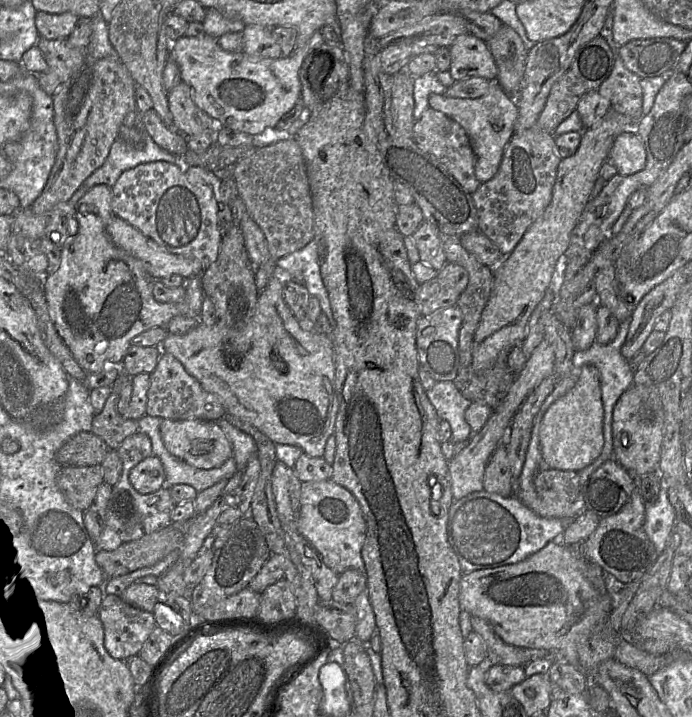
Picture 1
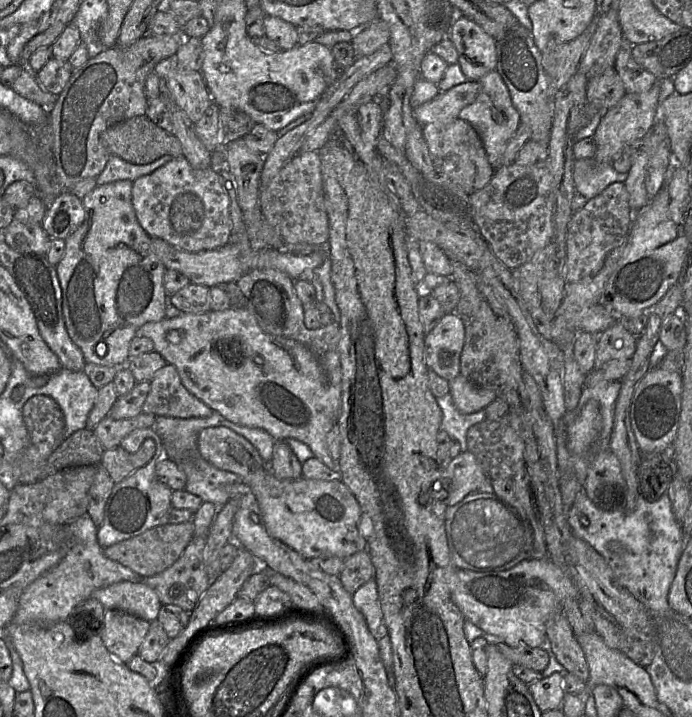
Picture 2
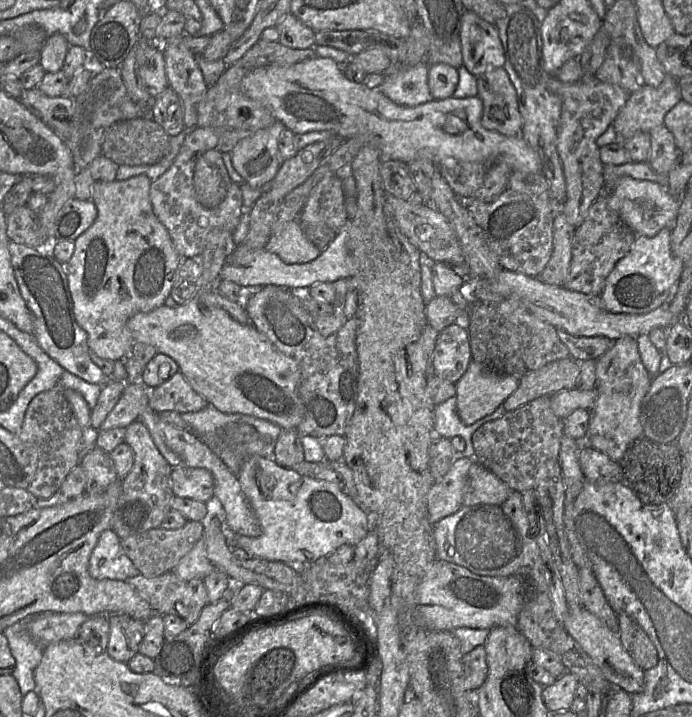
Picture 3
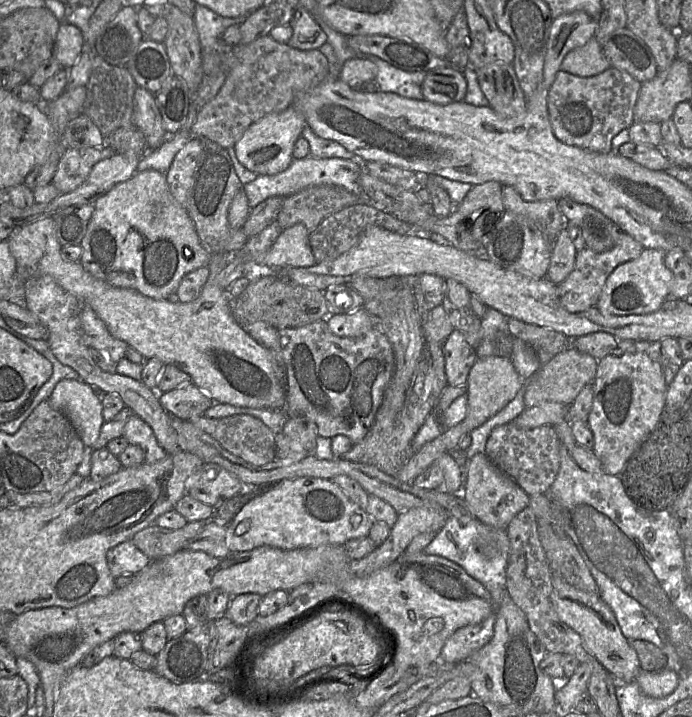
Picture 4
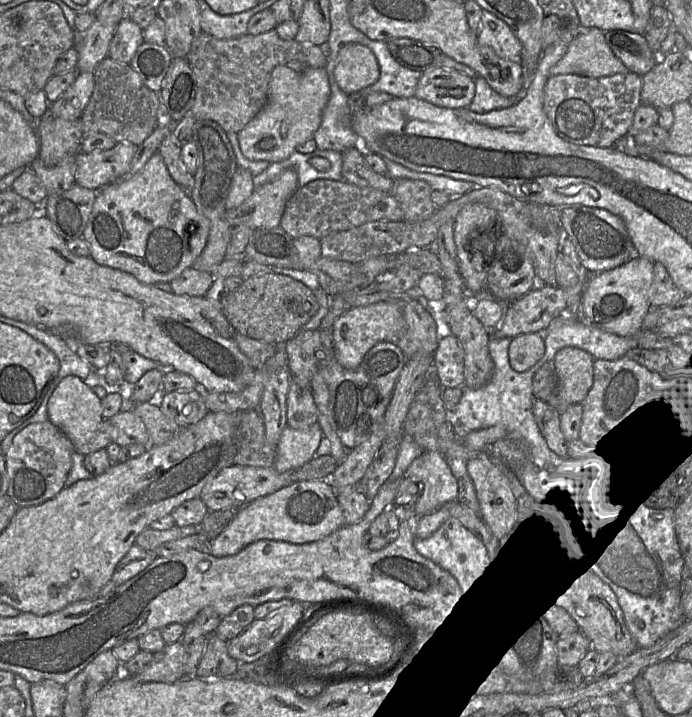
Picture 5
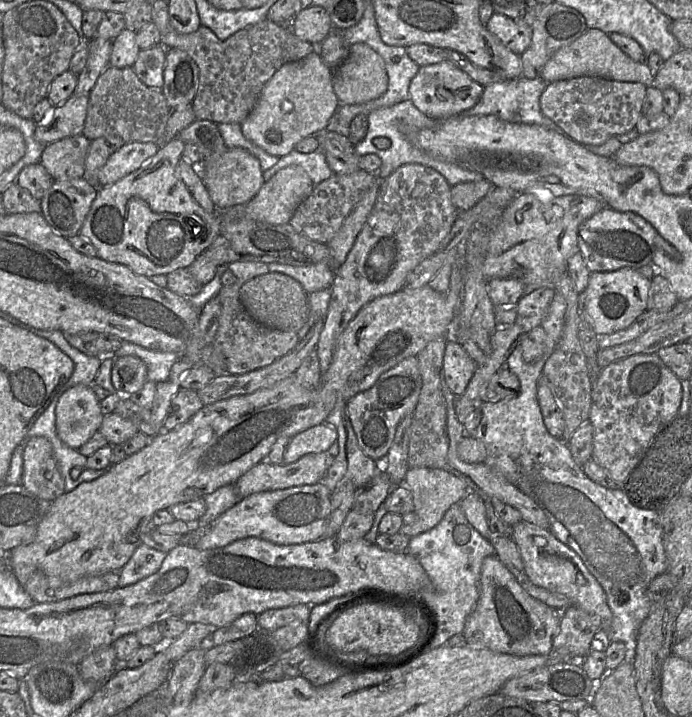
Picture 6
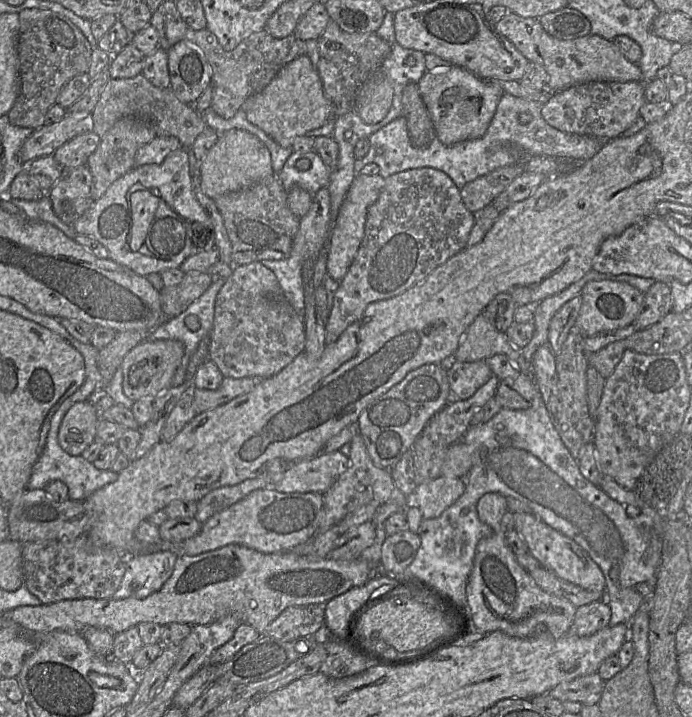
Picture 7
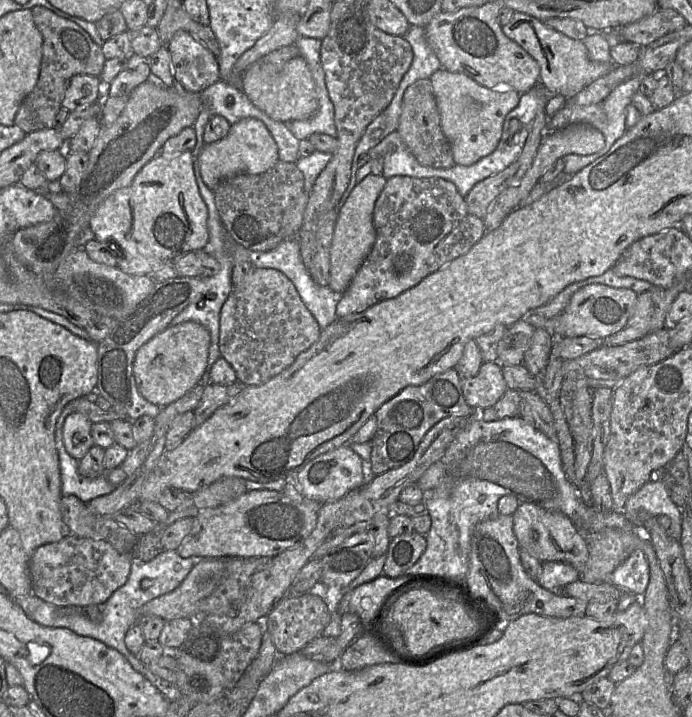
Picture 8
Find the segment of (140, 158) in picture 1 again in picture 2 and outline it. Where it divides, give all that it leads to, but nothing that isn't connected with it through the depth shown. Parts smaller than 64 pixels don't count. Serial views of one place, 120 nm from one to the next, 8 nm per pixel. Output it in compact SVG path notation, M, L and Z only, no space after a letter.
M110 155L105 168L96 177L96 182L99 186L119 180L134 181L141 176L152 173L173 159L171 155L164 155L152 163L137 165L129 163L116 155Z

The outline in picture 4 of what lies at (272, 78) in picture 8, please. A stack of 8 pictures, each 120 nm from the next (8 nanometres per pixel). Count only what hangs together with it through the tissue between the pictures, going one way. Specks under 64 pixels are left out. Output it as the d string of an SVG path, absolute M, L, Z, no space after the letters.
M293 104L278 113L270 113L252 123L235 142L234 150L240 163L257 175L274 175L290 165L296 140L306 125L305 118Z

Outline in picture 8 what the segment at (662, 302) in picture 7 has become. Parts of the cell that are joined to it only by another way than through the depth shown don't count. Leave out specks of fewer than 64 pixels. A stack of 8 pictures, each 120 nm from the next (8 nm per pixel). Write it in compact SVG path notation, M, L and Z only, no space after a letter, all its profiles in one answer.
M650 290L641 293L625 327L619 332L604 338L604 345L623 345L644 337L650 332L653 301Z

